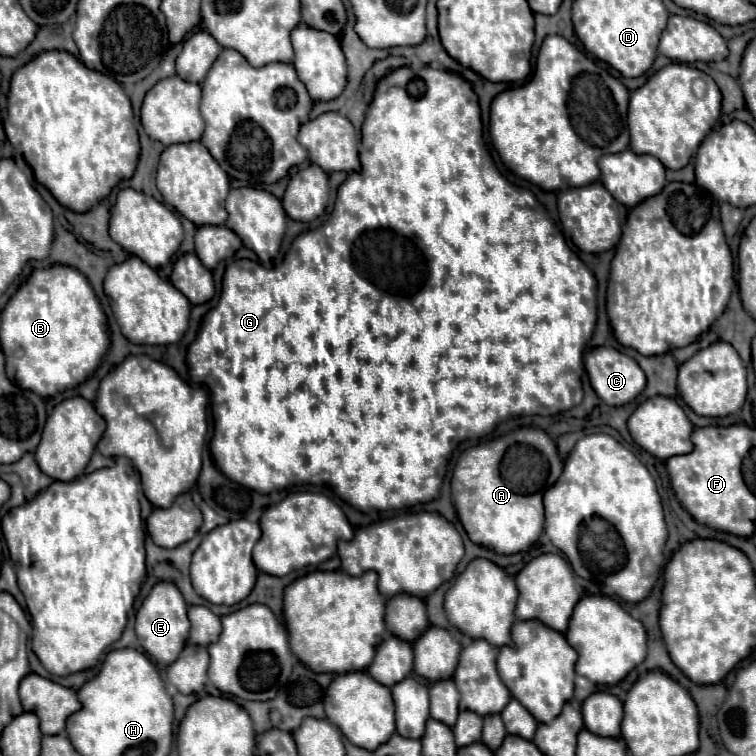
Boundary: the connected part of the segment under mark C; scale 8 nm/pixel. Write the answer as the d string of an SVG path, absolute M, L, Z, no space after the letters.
M597 347L597 349L587 351L585 369L589 375L589 383L599 395L599 399L603 399L611 407L623 407L631 403L645 389L645 373L637 365L637 361L613 347Z

